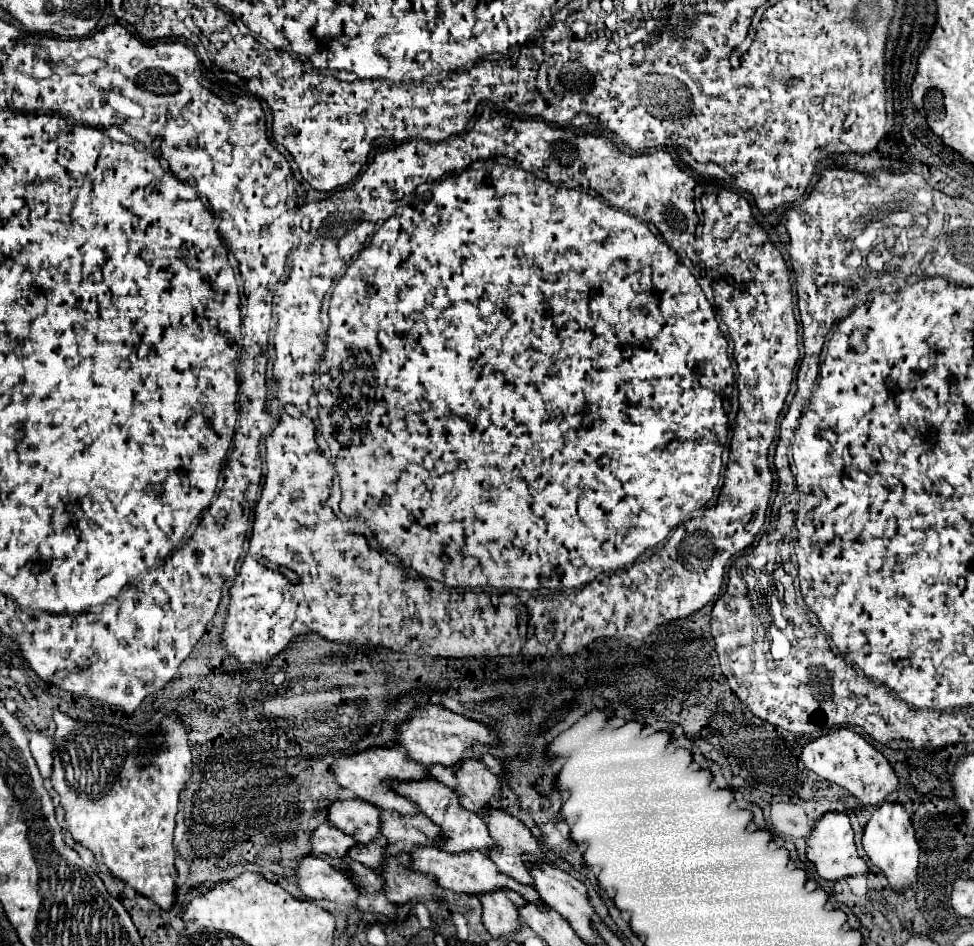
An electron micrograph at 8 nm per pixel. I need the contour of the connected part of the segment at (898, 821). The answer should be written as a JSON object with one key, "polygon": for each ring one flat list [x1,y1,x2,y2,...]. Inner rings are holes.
{"polygon":[[882,804,872,812,870,822,864,828,864,838,862,846,866,850,866,856,874,866,878,866,884,876,890,882,892,892,906,892,918,882,918,856,920,856,920,846,914,836,914,826,910,816,900,804]]}

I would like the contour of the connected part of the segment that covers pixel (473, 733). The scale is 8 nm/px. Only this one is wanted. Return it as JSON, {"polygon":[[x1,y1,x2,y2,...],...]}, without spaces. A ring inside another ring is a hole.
{"polygon":[[428,704,426,708,416,708,412,720,398,726,396,736,398,736,398,744,408,752,408,756,424,766,432,766,432,764,458,766,466,758,468,748,474,748,476,744,496,748,500,744,500,738,488,726,468,720,444,706,434,706,434,704]]}

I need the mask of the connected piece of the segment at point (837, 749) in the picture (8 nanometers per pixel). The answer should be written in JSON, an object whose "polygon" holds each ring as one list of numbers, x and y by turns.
{"polygon":[[840,728,832,734,808,742,802,750,802,762,820,778,846,788,864,806,880,806,888,794,898,790,898,776,888,760,850,728]]}

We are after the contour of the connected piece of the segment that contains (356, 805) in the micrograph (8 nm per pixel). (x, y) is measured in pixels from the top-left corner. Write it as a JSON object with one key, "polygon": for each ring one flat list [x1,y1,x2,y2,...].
{"polygon":[[338,800,328,808,330,822,360,844,380,836,380,810,364,800]]}

